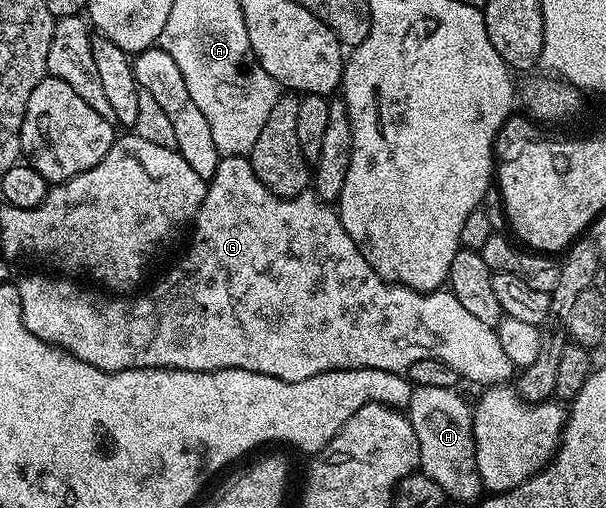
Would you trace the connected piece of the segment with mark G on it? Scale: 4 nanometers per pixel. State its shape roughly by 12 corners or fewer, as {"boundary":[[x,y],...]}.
{"boundary":[[222,157],[147,293],[17,282],[106,373],[516,366],[449,288],[385,281],[337,212]]}

